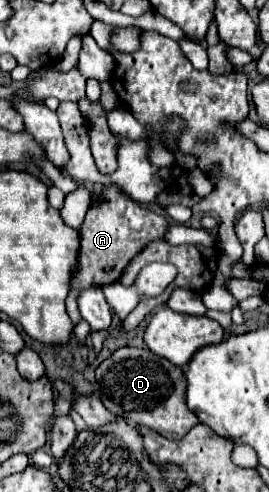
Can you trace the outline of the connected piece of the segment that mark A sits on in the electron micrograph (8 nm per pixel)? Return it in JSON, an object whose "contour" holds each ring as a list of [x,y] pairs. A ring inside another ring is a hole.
{"contour":[[[106,185],[102,195],[104,195],[104,201],[88,209],[84,225],[80,227],[78,263],[82,265],[82,271],[72,279],[72,291],[66,299],[66,313],[74,325],[78,325],[80,321],[76,293],[88,285],[108,285],[118,281],[124,267],[132,261],[132,257],[136,257],[136,253],[140,253],[150,241],[164,239],[164,233],[168,229],[166,217],[160,217],[140,207],[120,187]]]}

